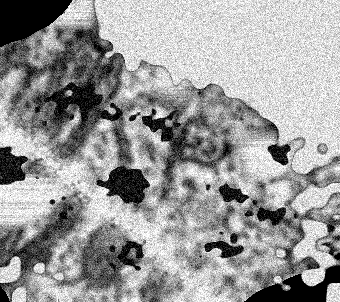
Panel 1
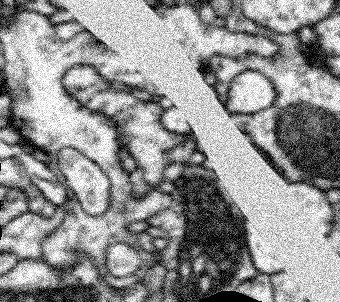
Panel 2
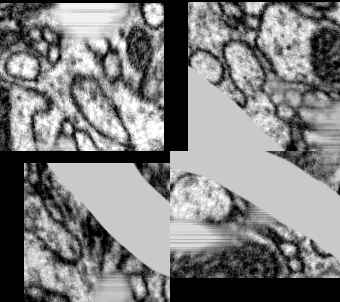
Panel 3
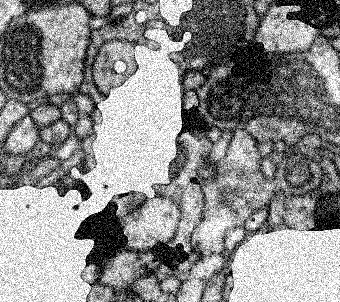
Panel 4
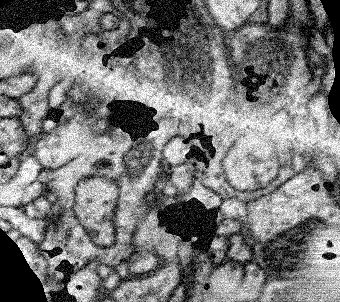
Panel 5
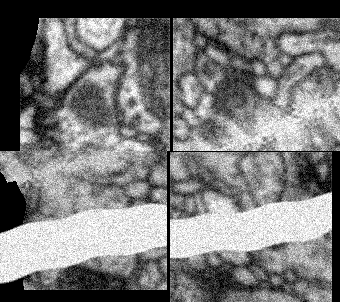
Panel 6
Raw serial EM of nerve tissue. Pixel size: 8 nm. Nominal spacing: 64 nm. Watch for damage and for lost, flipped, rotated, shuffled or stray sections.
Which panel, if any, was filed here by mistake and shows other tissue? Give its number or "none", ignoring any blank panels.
1

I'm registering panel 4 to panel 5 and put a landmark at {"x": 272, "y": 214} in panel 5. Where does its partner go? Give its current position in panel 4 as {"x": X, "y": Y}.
{"x": 62, "y": 66}

